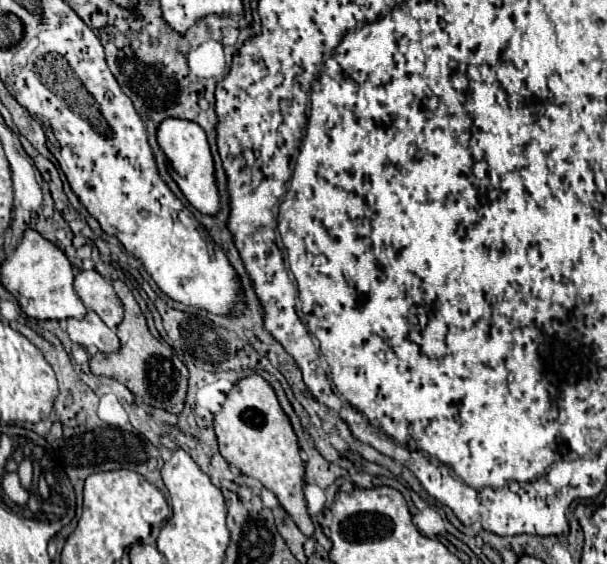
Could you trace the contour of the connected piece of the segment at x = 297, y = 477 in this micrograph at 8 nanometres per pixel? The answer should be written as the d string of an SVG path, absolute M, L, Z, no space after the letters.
M255 374L243 378L233 386L227 394L223 410L215 416L215 434L223 458L237 466L245 476L251 476L269 488L279 498L285 512L295 520L299 530L305 536L313 536L315 528L303 496L305 464L299 456L297 436L277 400L275 390L261 376Z

